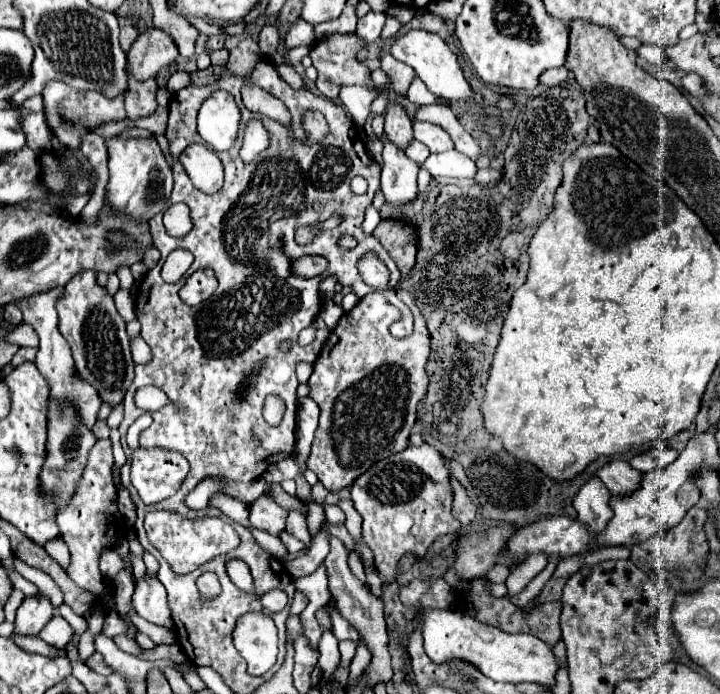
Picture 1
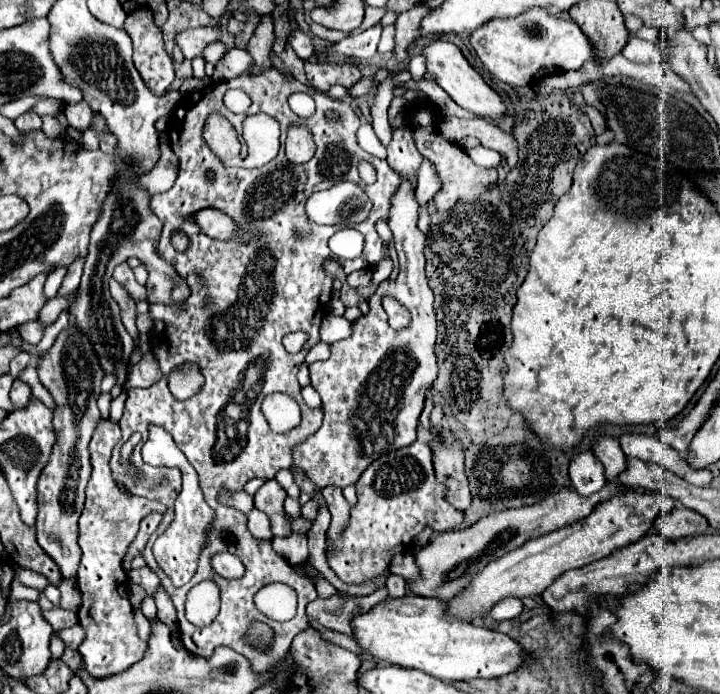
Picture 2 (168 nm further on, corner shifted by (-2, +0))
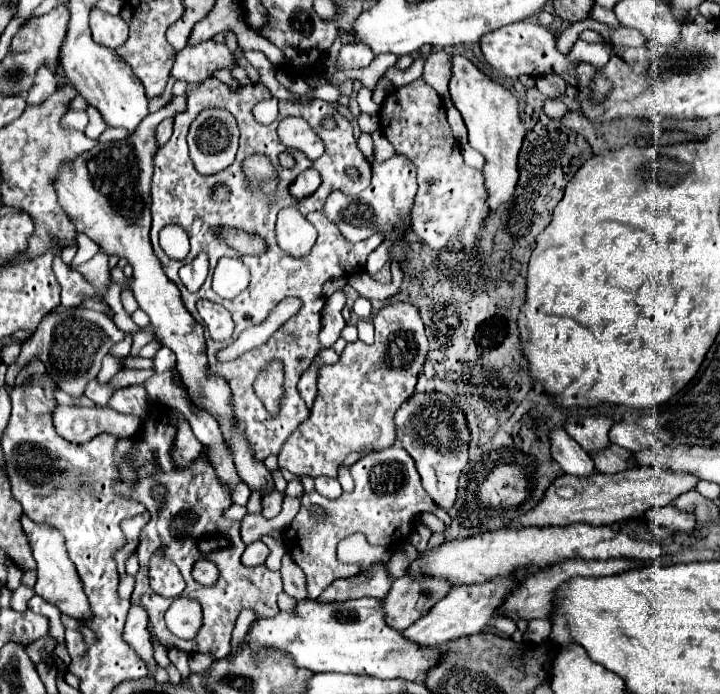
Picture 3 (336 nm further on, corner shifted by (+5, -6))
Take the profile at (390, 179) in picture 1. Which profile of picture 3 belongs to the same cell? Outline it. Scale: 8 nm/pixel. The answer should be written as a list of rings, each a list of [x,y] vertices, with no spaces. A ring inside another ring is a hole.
[[[393,301],[373,315],[375,343],[347,343],[335,365],[319,369],[317,397],[311,415],[287,439],[279,453],[279,467],[297,477],[337,477],[339,465],[351,467],[361,455],[395,443],[393,415],[413,395],[429,345],[415,305]]]

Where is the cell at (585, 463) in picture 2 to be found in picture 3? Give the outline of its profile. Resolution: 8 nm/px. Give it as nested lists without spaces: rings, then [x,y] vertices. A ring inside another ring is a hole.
[[[555,427],[549,431],[549,443],[551,443],[551,455],[561,465],[565,473],[573,475],[591,475],[595,471],[593,459],[589,453],[583,451],[583,447],[573,441],[563,427]]]

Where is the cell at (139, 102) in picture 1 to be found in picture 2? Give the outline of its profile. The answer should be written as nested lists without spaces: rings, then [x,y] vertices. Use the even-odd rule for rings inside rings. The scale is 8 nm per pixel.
[[[138,7],[126,17],[124,29],[132,39],[134,65],[146,87],[154,95],[164,95],[174,81],[174,63],[164,51],[162,31],[154,25],[152,11]]]

